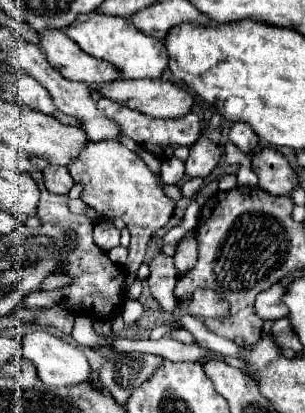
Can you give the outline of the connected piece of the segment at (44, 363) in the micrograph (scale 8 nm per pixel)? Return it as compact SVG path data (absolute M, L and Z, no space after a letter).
M38 330L26 334L20 348L22 354L32 360L46 386L74 386L90 380L90 364L86 356L76 346L48 332Z

